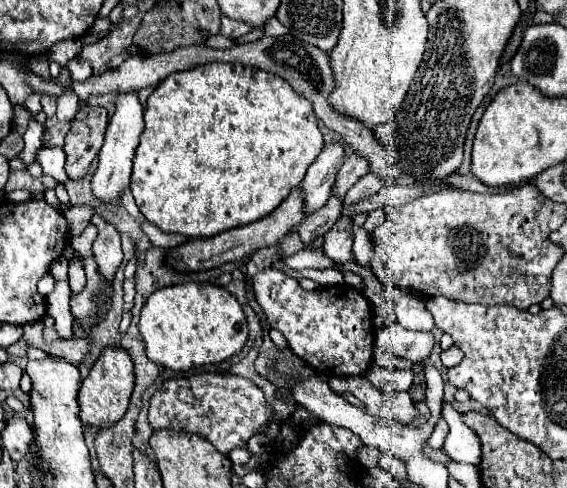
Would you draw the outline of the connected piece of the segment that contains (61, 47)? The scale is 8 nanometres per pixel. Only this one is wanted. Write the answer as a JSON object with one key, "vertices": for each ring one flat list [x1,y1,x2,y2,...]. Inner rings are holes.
{"vertices":[[76,38,57,42,47,53,49,62,56,62,60,66,66,65,70,60,80,55,82,51,81,39]]}

